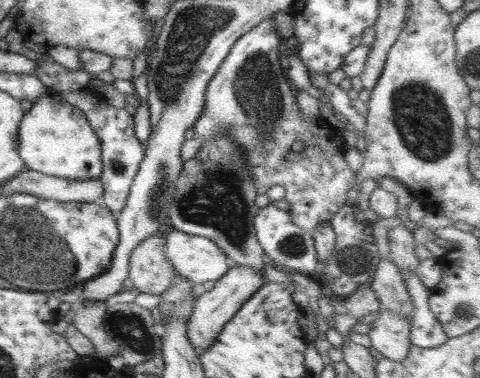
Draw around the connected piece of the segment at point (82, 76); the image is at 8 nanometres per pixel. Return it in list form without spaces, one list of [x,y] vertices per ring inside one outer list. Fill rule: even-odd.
[[[52,57],[36,61],[37,69],[33,75],[37,76],[44,86],[60,93],[82,90],[93,78],[93,75],[83,69],[77,71],[67,69],[54,61]]]

